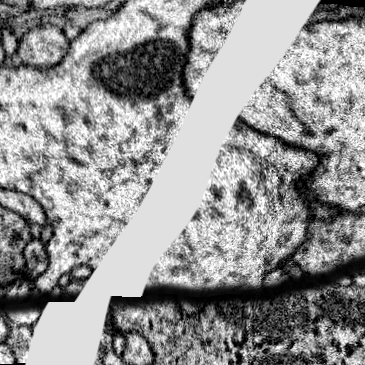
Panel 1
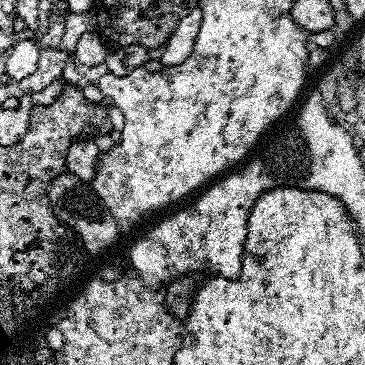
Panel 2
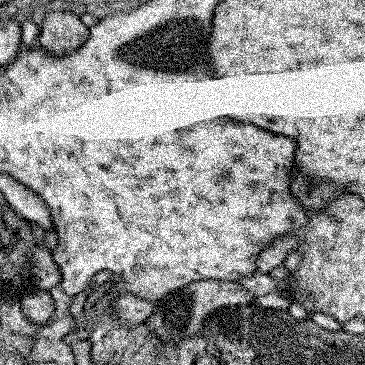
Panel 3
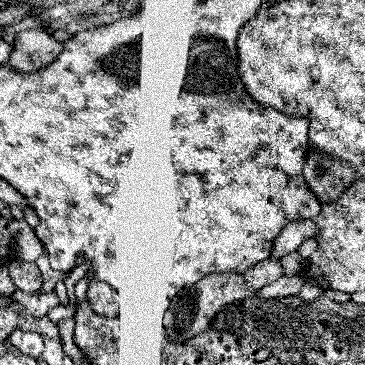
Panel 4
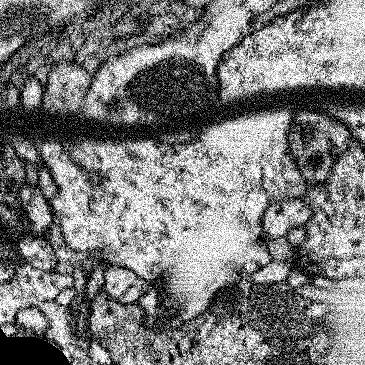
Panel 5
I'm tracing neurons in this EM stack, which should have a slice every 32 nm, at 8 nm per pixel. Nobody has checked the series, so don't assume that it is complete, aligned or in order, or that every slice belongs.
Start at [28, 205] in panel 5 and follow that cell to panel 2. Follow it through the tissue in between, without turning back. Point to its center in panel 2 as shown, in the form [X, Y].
[121, 61]

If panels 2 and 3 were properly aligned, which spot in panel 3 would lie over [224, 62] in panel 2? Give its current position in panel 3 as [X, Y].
[47, 156]

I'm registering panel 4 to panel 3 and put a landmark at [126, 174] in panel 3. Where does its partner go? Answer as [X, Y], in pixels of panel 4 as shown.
[106, 149]

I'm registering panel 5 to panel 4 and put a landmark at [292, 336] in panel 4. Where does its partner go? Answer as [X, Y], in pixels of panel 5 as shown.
[285, 321]

